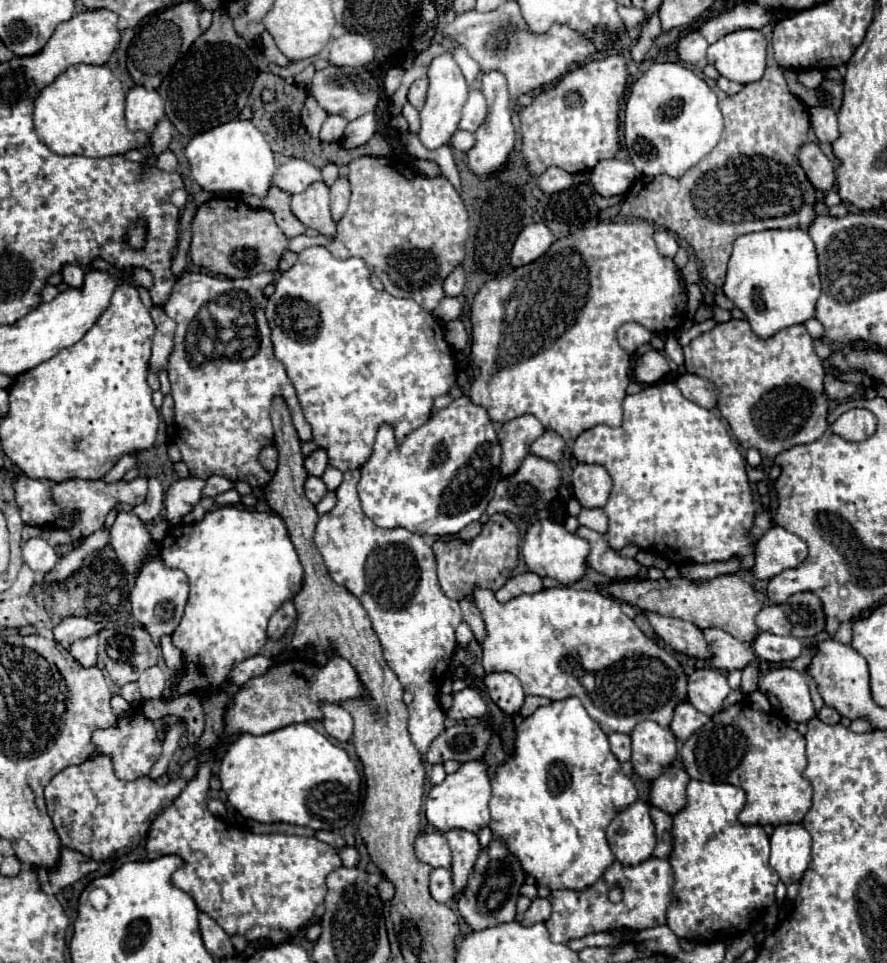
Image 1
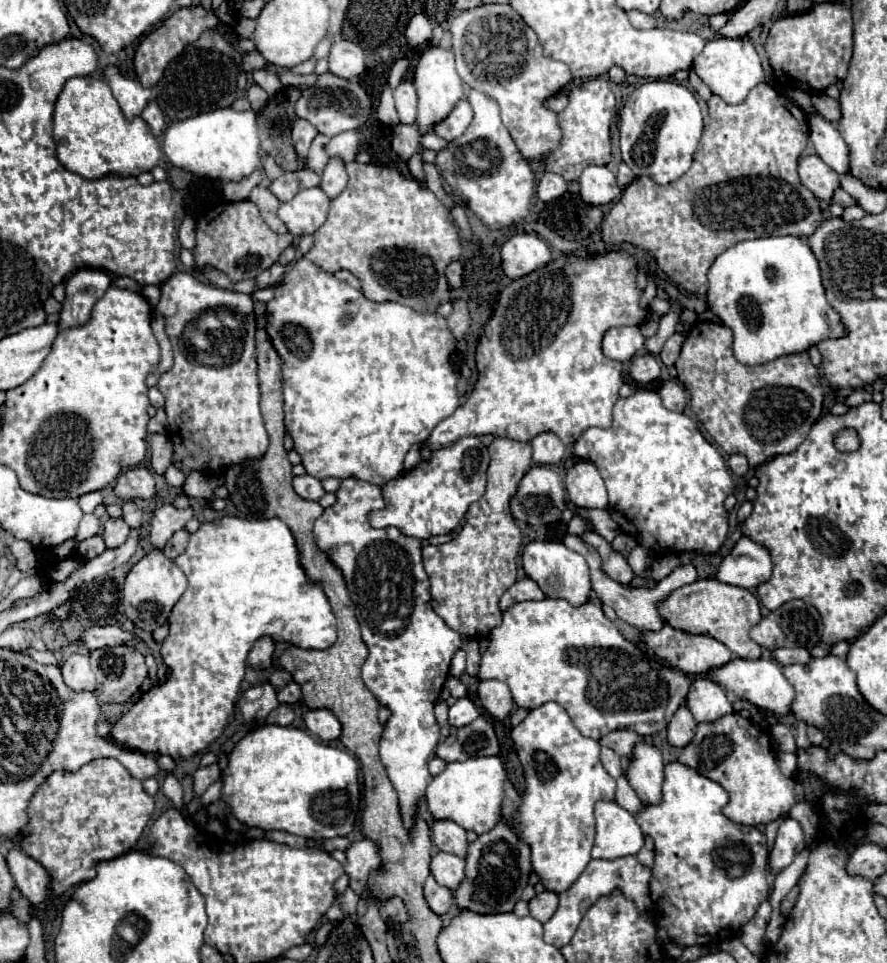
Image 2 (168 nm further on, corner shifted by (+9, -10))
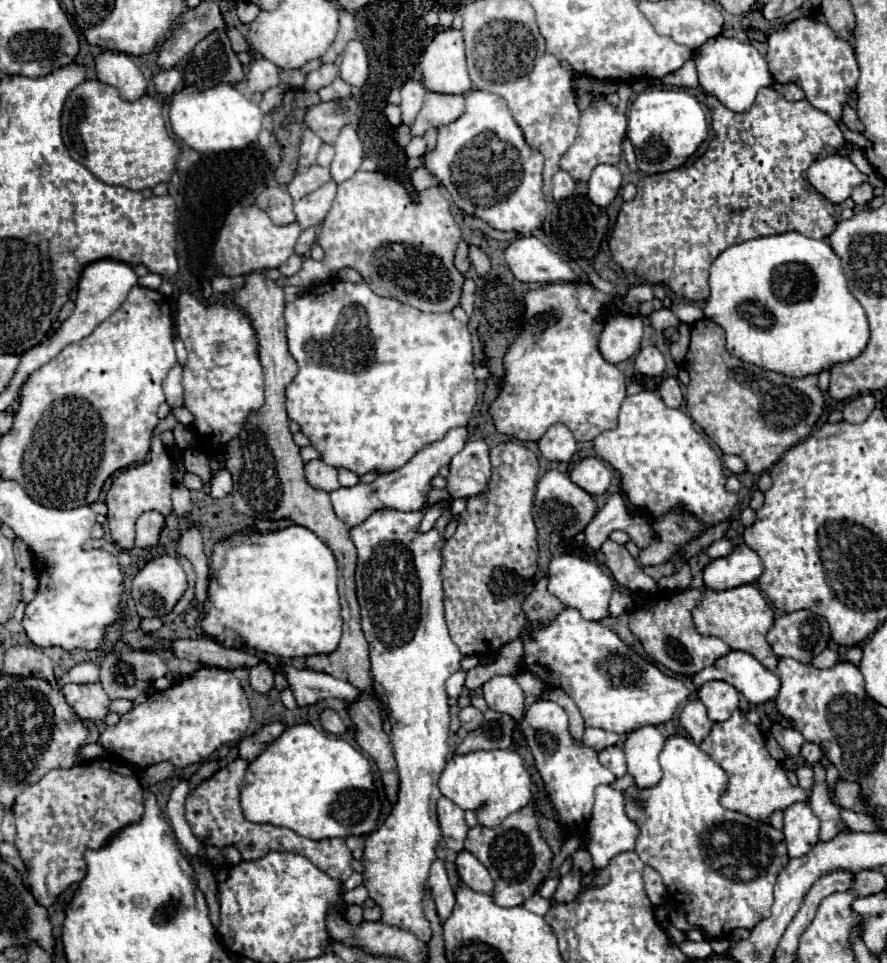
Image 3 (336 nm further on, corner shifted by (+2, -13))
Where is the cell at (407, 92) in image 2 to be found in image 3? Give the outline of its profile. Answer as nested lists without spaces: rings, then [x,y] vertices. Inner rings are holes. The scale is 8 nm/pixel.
[[[408,80],[408,82],[400,88],[400,94],[402,94],[402,102],[400,102],[402,122],[404,122],[404,124],[412,124],[414,118],[416,118],[416,114],[418,114],[420,108],[422,108],[422,100],[424,100],[422,82]]]

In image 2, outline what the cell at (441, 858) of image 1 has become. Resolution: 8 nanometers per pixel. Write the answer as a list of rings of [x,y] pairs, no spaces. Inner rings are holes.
[[[437,853],[431,857],[431,875],[439,885],[445,885],[449,889],[455,889],[465,871],[465,859],[449,855],[449,853]]]

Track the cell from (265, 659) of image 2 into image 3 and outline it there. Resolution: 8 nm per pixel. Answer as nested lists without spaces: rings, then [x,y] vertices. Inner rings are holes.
[[[258,664],[250,668],[250,686],[258,694],[268,694],[274,688],[274,670],[270,664]]]

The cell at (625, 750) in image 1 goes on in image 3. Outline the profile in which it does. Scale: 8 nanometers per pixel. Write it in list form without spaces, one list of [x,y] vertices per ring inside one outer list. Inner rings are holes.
[[[620,746],[600,750],[598,758],[600,758],[600,764],[606,766],[614,776],[626,774],[626,756],[624,756],[624,750]]]

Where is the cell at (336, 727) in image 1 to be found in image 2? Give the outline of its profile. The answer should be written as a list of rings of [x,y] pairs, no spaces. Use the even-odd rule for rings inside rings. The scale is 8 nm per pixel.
[[[305,709],[303,721],[311,733],[321,737],[323,741],[333,741],[341,737],[341,723],[339,719],[327,709]]]

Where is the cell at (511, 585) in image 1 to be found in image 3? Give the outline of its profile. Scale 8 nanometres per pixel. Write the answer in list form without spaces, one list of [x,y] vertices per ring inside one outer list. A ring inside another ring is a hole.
[[[540,578],[536,582],[532,594],[524,600],[522,608],[530,622],[550,624],[564,610],[564,604],[548,592],[548,578]]]

